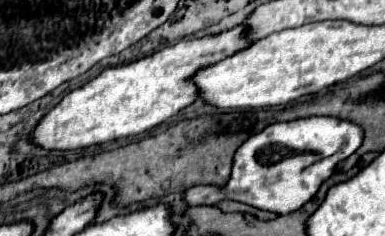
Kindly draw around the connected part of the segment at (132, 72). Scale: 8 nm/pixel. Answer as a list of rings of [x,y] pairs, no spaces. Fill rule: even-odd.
[[[235,26],[217,36],[179,40],[175,46],[167,46],[141,60],[105,68],[97,78],[69,92],[37,122],[31,132],[31,144],[45,150],[81,150],[151,130],[195,102],[197,90],[189,80],[193,72],[249,46],[243,36],[245,26]]]

